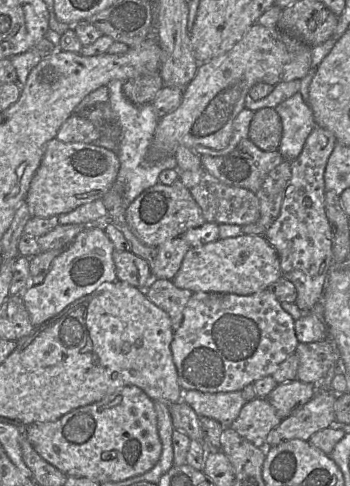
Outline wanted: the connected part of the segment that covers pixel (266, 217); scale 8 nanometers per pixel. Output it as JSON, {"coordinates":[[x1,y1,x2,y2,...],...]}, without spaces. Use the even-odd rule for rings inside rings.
{"coordinates":[[285,159,268,174,261,188,255,193,260,203,260,217,255,223,242,227,244,229,244,234,264,236,266,231,275,222,280,214,282,202,290,179,291,161]]}

